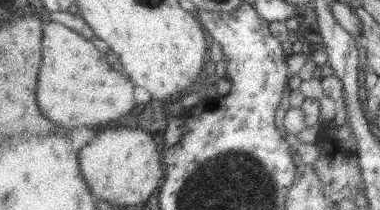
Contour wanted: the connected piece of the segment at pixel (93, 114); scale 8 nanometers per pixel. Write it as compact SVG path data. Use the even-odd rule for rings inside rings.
M52 20L42 29L42 63L36 84L36 103L46 119L66 129L74 129L76 125L100 129L136 111L135 86L130 78L114 70L105 53L98 50L91 40Z

